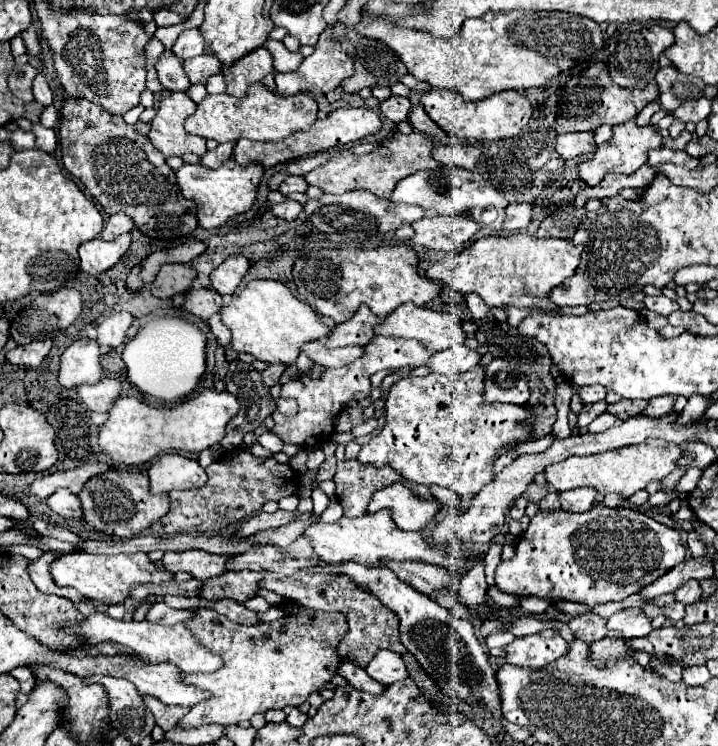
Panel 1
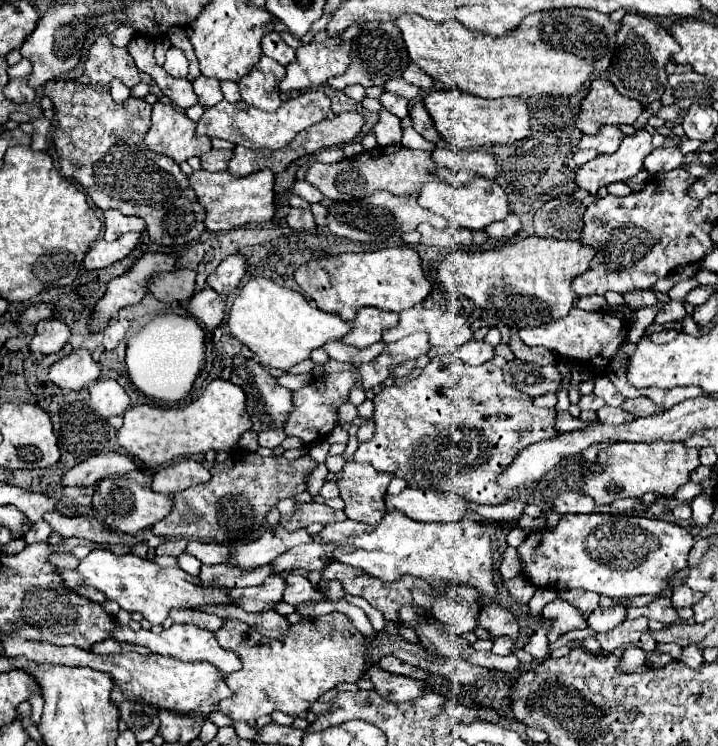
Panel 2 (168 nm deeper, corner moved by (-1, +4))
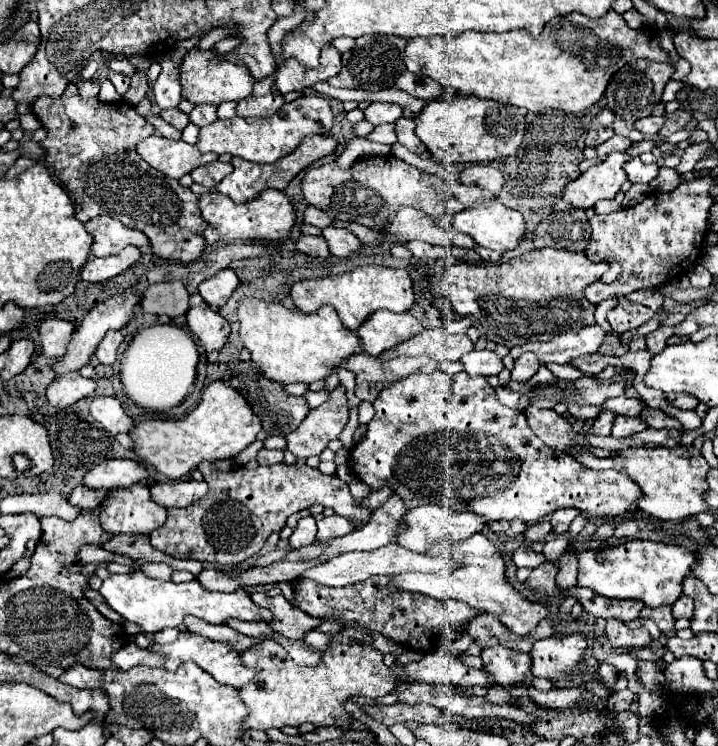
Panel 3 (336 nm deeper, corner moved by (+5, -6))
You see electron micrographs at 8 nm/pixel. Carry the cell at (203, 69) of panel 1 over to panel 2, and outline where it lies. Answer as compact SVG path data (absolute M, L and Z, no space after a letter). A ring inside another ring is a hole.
M197 76L193 80L193 88L195 88L195 94L199 98L199 102L209 108L217 102L223 100L223 94L221 94L221 88L219 88L219 80L217 78L207 78L207 76Z

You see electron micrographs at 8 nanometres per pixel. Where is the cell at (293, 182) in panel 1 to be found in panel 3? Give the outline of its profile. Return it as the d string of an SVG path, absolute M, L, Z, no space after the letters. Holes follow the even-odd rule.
M307 206L307 210L305 210L305 222L311 224L311 226L315 226L315 228L319 228L319 230L333 224L333 220L325 212L321 212L319 208L315 208L315 206Z

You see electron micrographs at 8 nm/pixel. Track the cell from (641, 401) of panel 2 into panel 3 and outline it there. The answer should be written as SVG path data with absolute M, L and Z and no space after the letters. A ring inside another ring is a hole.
M647 408L647 412L643 412L641 418L645 422L649 422L651 428L675 428L675 430L683 430L683 424L677 418L671 418L669 414L665 414L663 410Z

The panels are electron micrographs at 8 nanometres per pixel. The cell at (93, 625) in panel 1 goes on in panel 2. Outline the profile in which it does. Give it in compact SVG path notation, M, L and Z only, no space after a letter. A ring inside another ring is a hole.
M115 624L115 630L111 632L111 638L117 640L117 642L131 642L131 644L141 644L141 646L147 646L151 652L155 654L169 654L173 658L179 658L179 660L189 660L189 662L197 662L197 660L207 660L211 662L215 668L219 668L221 672L235 672L241 668L241 660L237 658L237 654L229 652L229 650L223 650L213 632L209 630L201 630L193 624L173 624L171 628L167 630L161 630L161 632L151 632L151 630L137 630L133 632L129 626L123 626L123 624Z

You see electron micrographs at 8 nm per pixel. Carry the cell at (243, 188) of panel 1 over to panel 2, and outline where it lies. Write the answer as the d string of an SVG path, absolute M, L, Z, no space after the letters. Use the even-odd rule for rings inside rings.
M195 170L189 176L191 188L197 194L199 204L207 210L205 228L211 232L219 230L231 230L237 226L245 226L251 222L267 222L275 214L273 206L273 172L271 170L259 170L249 176L233 176L229 170L221 172L207 172L207 170Z

